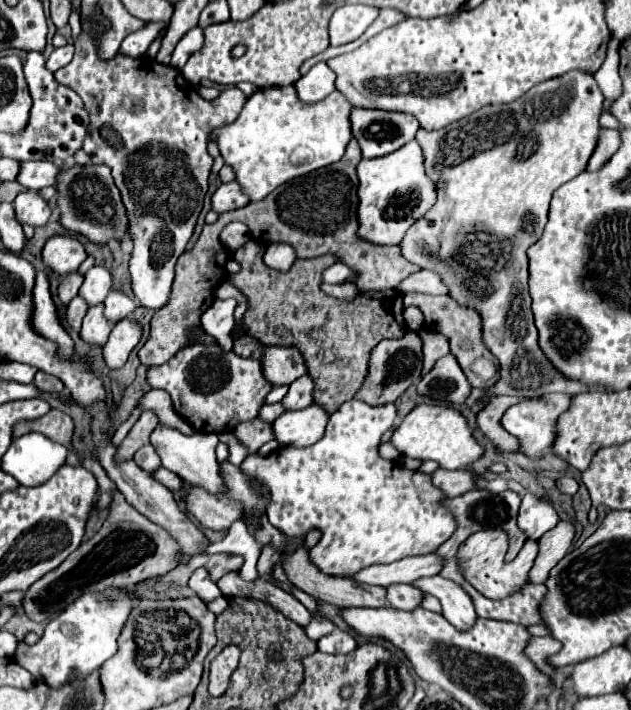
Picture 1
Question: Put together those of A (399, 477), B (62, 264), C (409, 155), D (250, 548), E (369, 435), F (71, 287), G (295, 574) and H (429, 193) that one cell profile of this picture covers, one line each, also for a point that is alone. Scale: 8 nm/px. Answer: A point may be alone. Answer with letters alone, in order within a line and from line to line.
A E
B
C H
D
F
G

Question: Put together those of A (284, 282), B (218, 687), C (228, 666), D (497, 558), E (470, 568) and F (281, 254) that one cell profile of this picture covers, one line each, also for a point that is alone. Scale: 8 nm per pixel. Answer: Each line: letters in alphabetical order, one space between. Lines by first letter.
A
B C
D E
F

